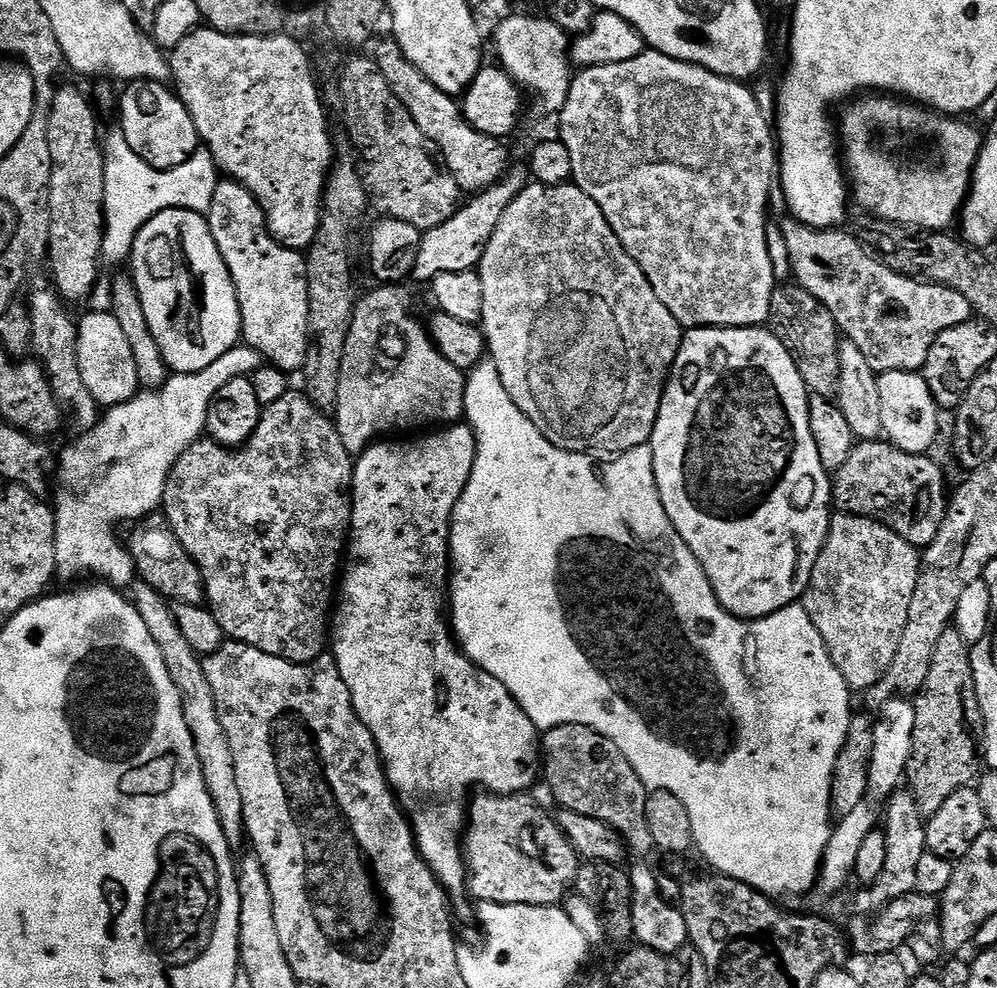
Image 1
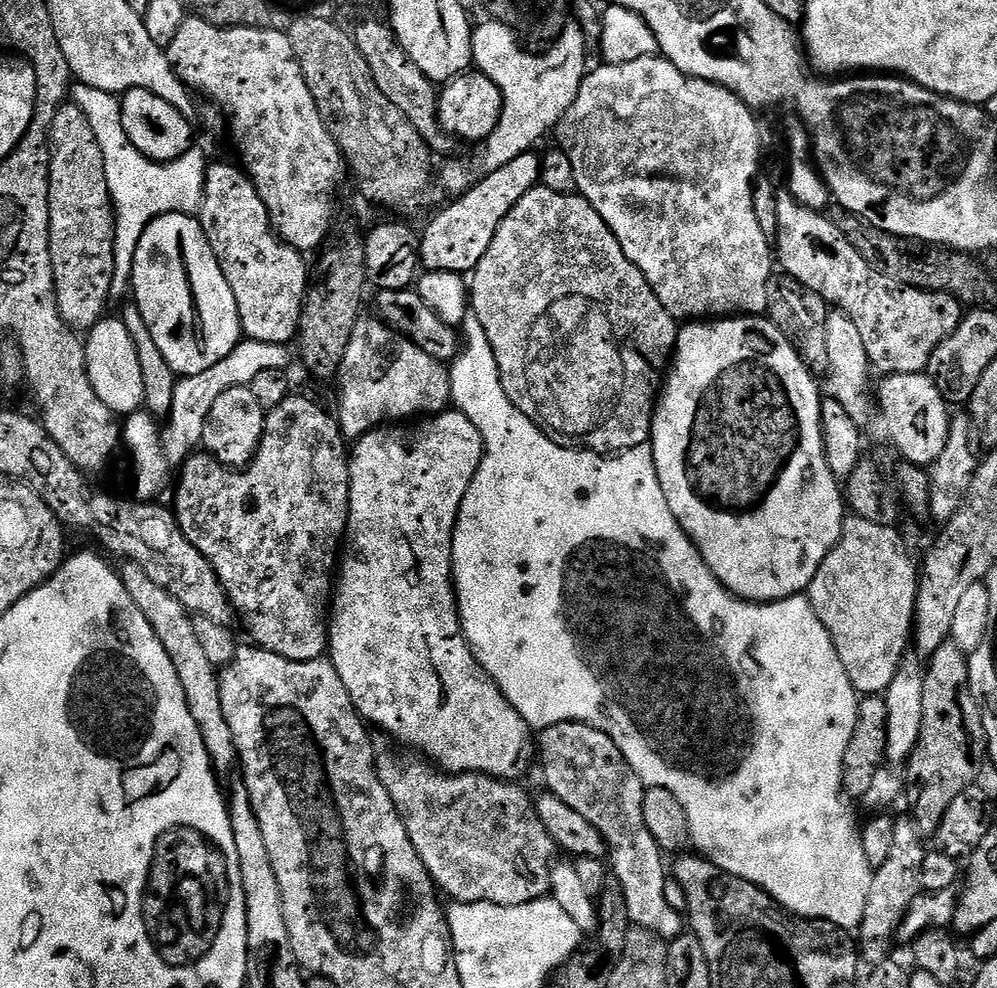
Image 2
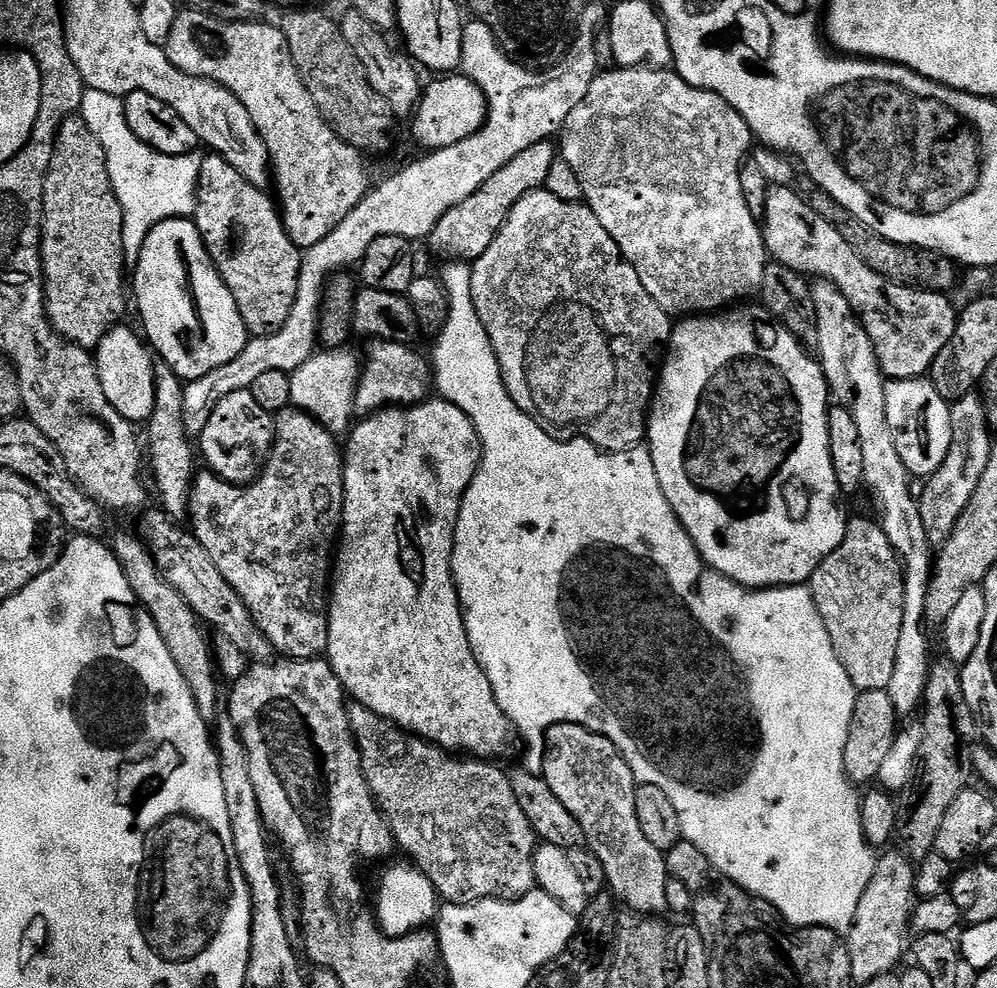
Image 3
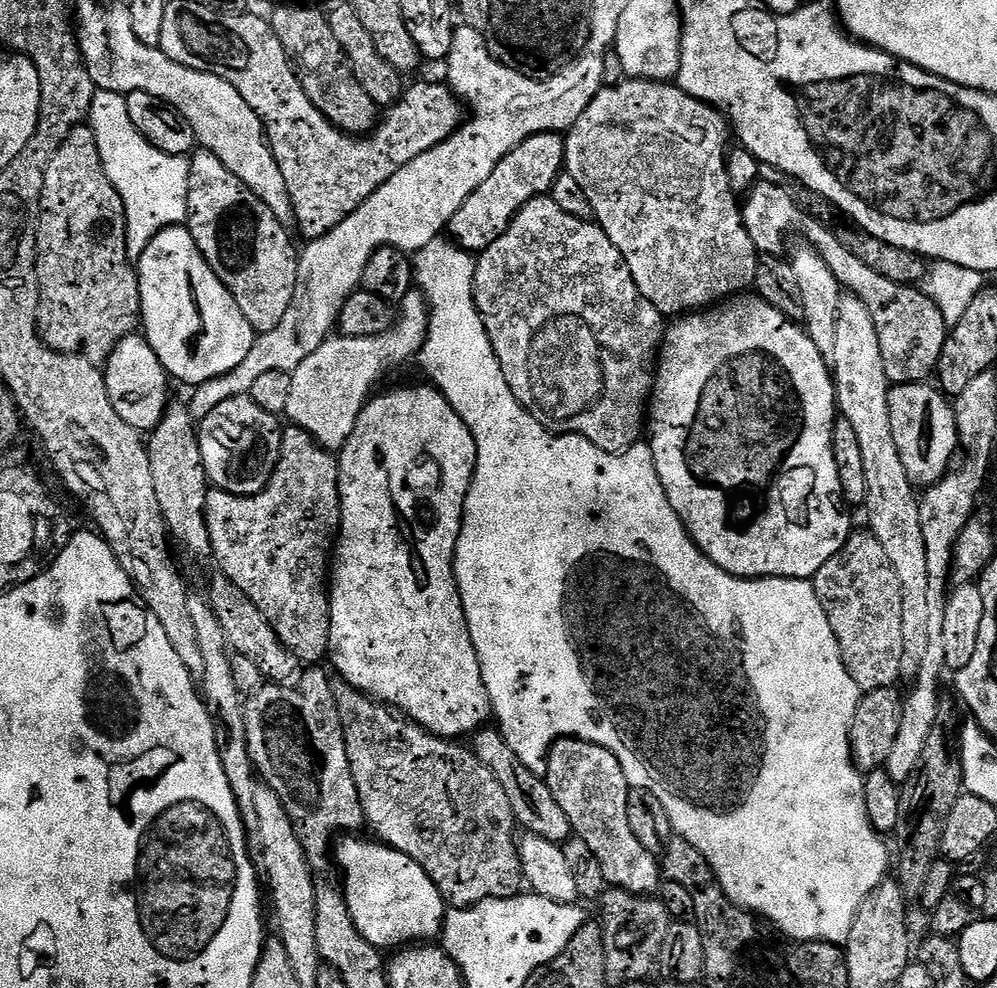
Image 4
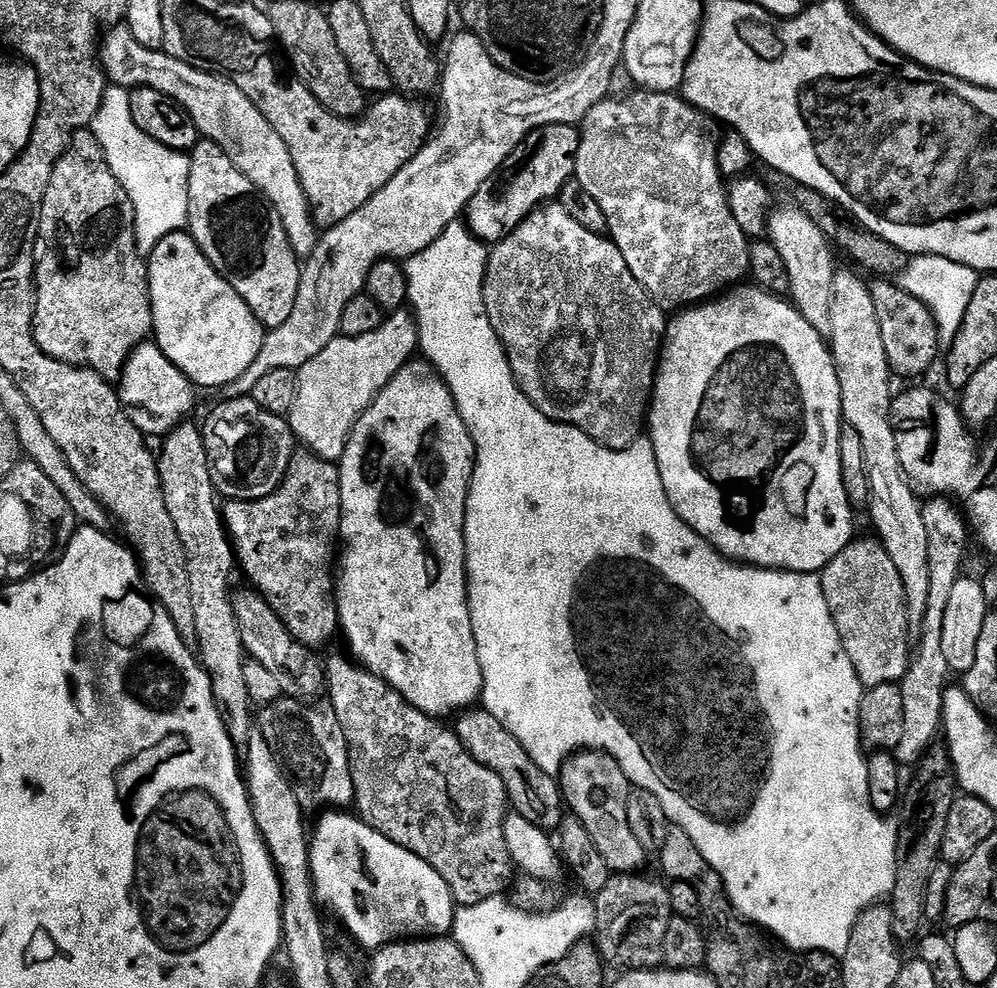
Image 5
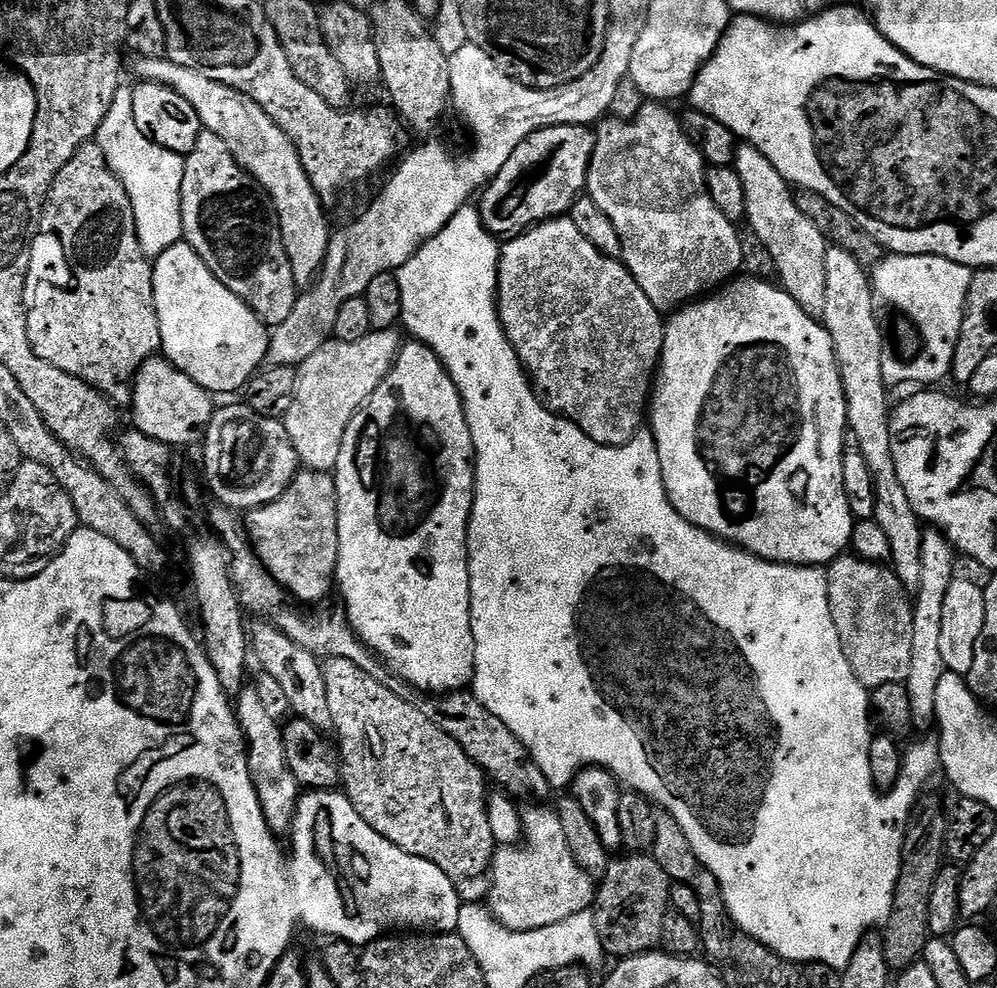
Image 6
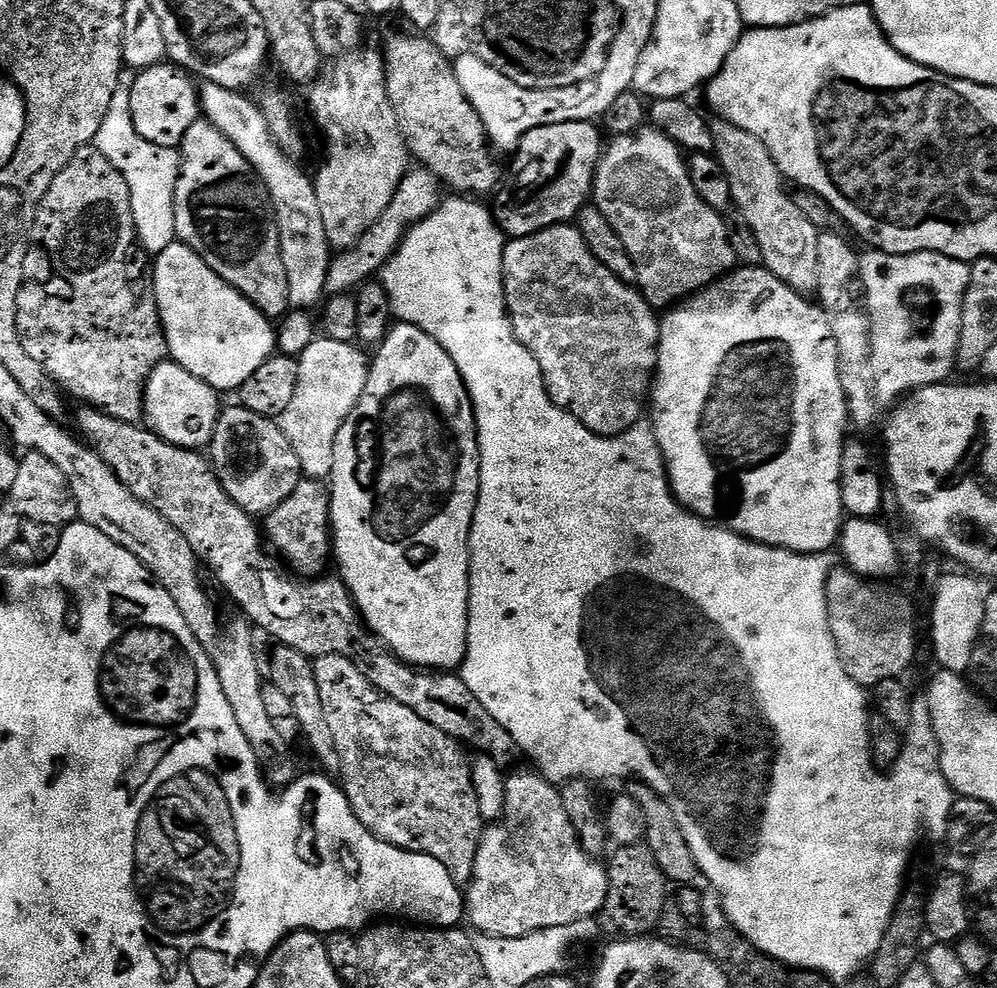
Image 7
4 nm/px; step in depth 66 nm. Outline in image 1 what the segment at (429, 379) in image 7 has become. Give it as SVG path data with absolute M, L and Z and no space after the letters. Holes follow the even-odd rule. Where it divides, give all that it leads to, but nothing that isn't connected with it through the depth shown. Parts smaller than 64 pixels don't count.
M457 422L439 430L429 431L421 440L412 440L409 444L384 444L388 442L373 442L366 451L355 457L352 470L352 527L346 545L346 564L342 579L338 584L338 599L334 604L334 615L330 620L330 654L336 660L338 670L342 674L342 682L350 690L350 698L354 702L354 710L358 718L370 730L374 742L384 761L384 775L397 797L412 800L415 796L445 796L448 800L432 800L429 804L420 804L416 813L411 813L410 823L416 838L416 847L421 858L432 868L432 873L444 886L449 897L465 895L466 892L466 861L462 855L462 829L466 824L466 808L456 799L467 797L473 790L483 790L497 796L515 796L524 794L537 783L538 773L542 768L542 736L530 722L530 718L518 706L518 702L486 670L475 660L469 660L460 651L446 619L446 589L450 584L450 541L452 538L452 515L458 498L462 498L462 490L466 490L466 482L470 482L470 474L474 470L476 457L476 434L467 423Z

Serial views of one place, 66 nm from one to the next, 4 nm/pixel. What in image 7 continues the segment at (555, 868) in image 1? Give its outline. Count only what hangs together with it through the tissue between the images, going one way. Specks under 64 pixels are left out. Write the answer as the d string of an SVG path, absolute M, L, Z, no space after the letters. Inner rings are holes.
M344 656L315 657L312 669L314 670L314 678L318 678L318 695L322 698L322 711L326 713L326 722L330 725L330 731L334 734L334 746L340 752L338 776L342 781L342 787L346 798L350 802L352 812L360 819L362 826L366 826L377 838L385 840L388 844L393 844L395 848L401 848L407 852L426 854L438 862L442 862L442 866L446 866L450 878L454 878L457 884L461 886L467 885L472 878L476 848L480 845L480 837L486 827L486 821L480 817L478 794L474 794L472 766L469 757L464 757L465 749L460 741L442 734L442 730L438 730L438 726L430 726L430 722L418 718L418 714L414 714L414 710L408 709L407 706L402 706L402 702L394 702L389 696L379 694L368 696L370 688L364 679L364 675L358 670L358 666L354 666Z

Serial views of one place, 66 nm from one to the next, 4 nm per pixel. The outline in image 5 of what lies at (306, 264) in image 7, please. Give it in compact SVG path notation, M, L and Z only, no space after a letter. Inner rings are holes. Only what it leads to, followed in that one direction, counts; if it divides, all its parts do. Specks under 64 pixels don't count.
M112 26L107 29L98 48L100 66L105 77L117 88L135 90L153 88L166 94L172 101L183 108L184 113L194 122L197 133L205 140L212 140L225 152L254 182L261 196L270 205L286 230L286 238L294 254L307 258L314 250L318 239L318 229L312 220L312 207L306 202L306 194L298 182L298 172L286 150L286 142L278 138L278 130L266 122L263 114L256 109L254 102L238 90L223 76L203 72L181 60L175 60L167 52L146 50L134 42L134 34L126 26Z

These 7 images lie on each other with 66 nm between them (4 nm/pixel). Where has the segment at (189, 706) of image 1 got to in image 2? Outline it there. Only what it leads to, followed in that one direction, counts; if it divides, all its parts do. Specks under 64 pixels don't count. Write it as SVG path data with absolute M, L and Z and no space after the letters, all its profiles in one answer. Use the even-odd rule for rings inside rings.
M131 562L125 563L123 566L125 568L119 569L120 581L126 586L126 594L130 594L130 598L134 598L138 610L142 610L142 614L146 614L146 622L150 622L154 634L158 634L158 642L162 642L162 650L166 650L166 654L170 654L170 662L174 662L174 670L178 670L178 682L182 682L182 690L186 694L186 706L190 706L190 714L194 714L194 722L198 722L198 730L202 734L202 742L206 742L206 750L212 759L213 768L220 774L230 771L231 768L235 769L238 764L238 753L234 746L234 734L230 734L230 726L226 722L226 714L222 706L220 672L207 660L204 649L198 642L198 634L194 634L192 613L185 610L182 602L178 602L178 598L174 598L174 594L166 594L166 590L162 590L162 586L154 583L147 576L146 570L142 570L142 566Z

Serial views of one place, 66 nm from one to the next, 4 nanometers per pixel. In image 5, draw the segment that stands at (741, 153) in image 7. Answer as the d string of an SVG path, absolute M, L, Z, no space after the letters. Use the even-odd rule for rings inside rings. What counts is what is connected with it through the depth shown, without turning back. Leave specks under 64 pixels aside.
M795 206L789 208L777 207L768 217L766 239L778 250L782 262L786 262L786 274L790 278L788 296L794 307L822 334L830 330L830 302L832 301L832 286L835 269L832 268L833 245L827 236L802 214L802 210Z

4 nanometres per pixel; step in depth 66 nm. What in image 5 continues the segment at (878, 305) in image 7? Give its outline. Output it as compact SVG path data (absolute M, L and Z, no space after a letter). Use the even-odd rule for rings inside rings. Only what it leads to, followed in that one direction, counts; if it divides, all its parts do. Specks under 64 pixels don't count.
M917 256L907 261L903 272L899 273L898 284L928 308L940 329L940 343L947 346L958 334L962 318L966 318L966 306L970 306L970 297L974 286L978 286L980 276L970 266L950 262L950 258L941 256Z

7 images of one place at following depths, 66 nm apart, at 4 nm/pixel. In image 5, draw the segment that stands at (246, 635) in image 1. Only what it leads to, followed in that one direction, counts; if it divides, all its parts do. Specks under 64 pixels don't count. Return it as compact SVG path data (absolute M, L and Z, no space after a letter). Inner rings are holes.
M307 450L293 451L283 482L266 498L230 500L222 508L239 571L248 575L249 585L263 596L292 637L309 650L322 647L338 632L334 553L341 510L339 467Z

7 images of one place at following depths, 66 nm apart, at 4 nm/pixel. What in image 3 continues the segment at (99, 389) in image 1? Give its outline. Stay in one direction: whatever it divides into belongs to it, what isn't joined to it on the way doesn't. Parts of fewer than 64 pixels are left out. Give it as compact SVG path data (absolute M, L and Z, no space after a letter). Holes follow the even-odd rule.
M124 327L109 328L100 345L95 348L94 359L98 378L102 382L106 398L110 398L110 406L114 406L114 410L118 410L122 418L133 422L147 422L152 417L156 394L154 356L149 345L139 335L136 337L130 329Z

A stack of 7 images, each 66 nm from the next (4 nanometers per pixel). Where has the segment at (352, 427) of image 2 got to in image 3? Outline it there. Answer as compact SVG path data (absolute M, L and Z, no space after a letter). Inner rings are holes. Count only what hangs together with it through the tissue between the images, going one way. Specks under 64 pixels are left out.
M373 339L368 348L368 357L362 360L360 381L356 387L355 411L360 414L379 412L382 408L411 406L429 399L434 388L434 369L407 343L399 340Z

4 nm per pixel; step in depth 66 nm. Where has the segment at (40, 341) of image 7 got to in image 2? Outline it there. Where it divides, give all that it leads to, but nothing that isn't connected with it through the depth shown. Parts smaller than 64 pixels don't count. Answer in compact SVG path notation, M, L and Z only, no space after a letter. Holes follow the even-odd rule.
M65 102L54 114L52 127L52 161L48 167L48 201L50 202L50 262L54 270L54 286L56 287L56 301L60 317L71 328L77 330L91 330L99 320L105 319L104 312L110 308L109 296L111 294L111 280L116 278L114 268L114 238L116 237L116 209L112 206L112 195L106 182L106 162L102 158L102 146L98 146L98 138L94 138L94 130L90 126L90 118L86 118L84 111L74 102Z

